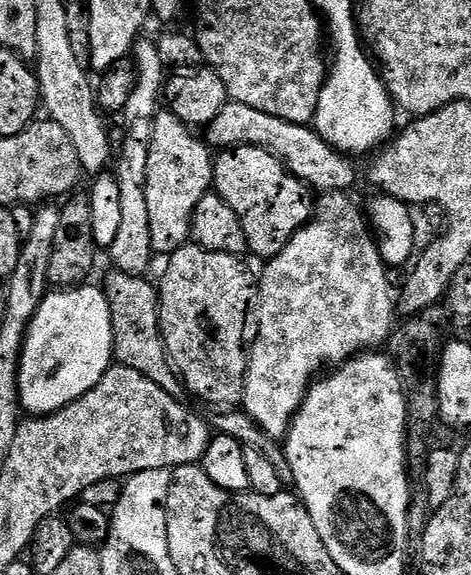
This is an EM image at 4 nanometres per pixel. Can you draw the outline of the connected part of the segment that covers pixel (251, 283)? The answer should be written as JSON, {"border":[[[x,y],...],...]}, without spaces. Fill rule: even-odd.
{"border":[[[187,243],[181,245],[177,251],[169,254],[166,270],[162,273],[162,285],[157,286],[158,291],[158,327],[162,330],[162,338],[166,344],[166,354],[170,356],[170,363],[175,373],[182,378],[182,384],[186,386],[187,394],[192,398],[199,397],[214,407],[234,407],[241,402],[246,372],[250,362],[250,349],[256,343],[256,331],[258,330],[258,277],[245,265],[242,257],[233,257],[227,253],[217,253],[201,249],[198,245]]]}

